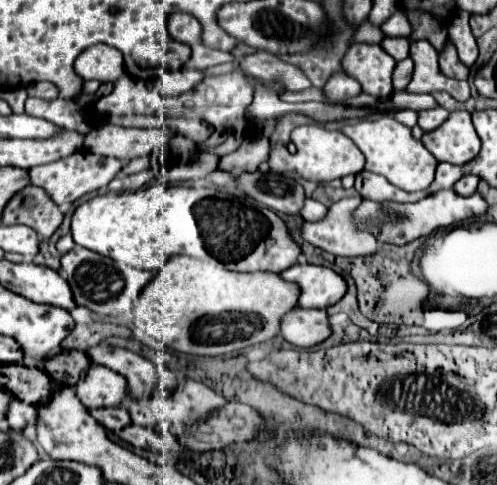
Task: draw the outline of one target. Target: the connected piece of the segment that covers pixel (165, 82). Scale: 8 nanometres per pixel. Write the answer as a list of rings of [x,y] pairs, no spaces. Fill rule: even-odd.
[[[178,69],[178,71],[162,71],[160,77],[156,79],[154,87],[160,91],[160,95],[180,95],[194,87],[202,79],[202,71],[196,69]]]

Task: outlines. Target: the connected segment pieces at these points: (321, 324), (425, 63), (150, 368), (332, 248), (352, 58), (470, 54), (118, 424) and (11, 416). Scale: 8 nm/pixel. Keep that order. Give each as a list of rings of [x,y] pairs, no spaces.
[[[294,309],[290,311],[284,321],[280,335],[302,349],[310,349],[322,341],[326,341],[332,335],[328,313],[322,309]]]
[[[426,39],[412,41],[410,57],[414,61],[414,75],[404,89],[406,93],[446,91],[460,103],[466,103],[470,99],[470,85],[467,81],[454,80],[442,75],[438,67],[438,53],[430,41]]]
[[[94,345],[86,351],[94,365],[104,365],[126,377],[132,397],[144,397],[156,389],[174,389],[180,381],[178,373],[170,369],[158,369],[152,361],[120,347]]]
[[[346,197],[346,199],[340,199],[336,201],[328,215],[322,219],[322,221],[316,221],[316,223],[310,223],[306,221],[304,227],[302,227],[302,237],[312,243],[314,247],[322,249],[322,251],[328,251],[332,255],[340,255],[340,257],[366,257],[366,255],[372,255],[380,249],[378,241],[368,235],[368,233],[360,233],[354,225],[352,225],[352,211],[360,205],[360,197]]]
[[[354,43],[354,51],[346,51],[342,59],[342,71],[350,77],[354,77],[360,85],[362,91],[376,97],[376,99],[388,99],[394,89],[392,89],[392,69],[396,61],[380,47],[380,45],[368,45],[368,43]]]
[[[458,11],[456,17],[452,19],[450,23],[450,39],[454,41],[456,49],[458,49],[458,55],[460,55],[460,61],[468,67],[474,65],[474,61],[478,59],[478,45],[476,45],[476,39],[470,31],[470,25],[468,25],[468,11]]]
[[[112,407],[112,409],[92,409],[88,411],[96,421],[102,421],[104,425],[112,427],[112,431],[118,431],[122,429],[124,425],[130,425],[130,417],[128,417],[128,411],[124,407]]]
[[[12,399],[12,405],[8,407],[8,417],[6,417],[8,425],[12,429],[28,429],[36,423],[36,407],[34,405],[26,405],[18,399]]]

